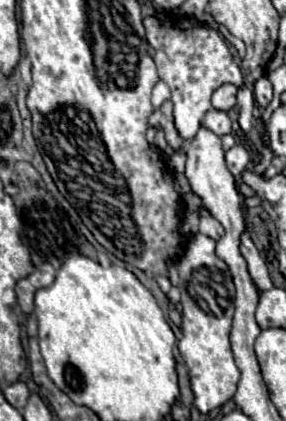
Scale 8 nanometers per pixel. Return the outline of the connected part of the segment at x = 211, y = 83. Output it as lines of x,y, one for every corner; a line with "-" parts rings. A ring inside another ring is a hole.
149,16
143,20
147,30
147,42
155,48
155,66
159,78
171,88
171,102
173,102
173,116
175,128
179,136
187,142
195,138
203,114
211,108
213,92
223,84
243,86
243,74
235,64
223,36
217,30
201,26
193,18
177,18
177,20
159,20

